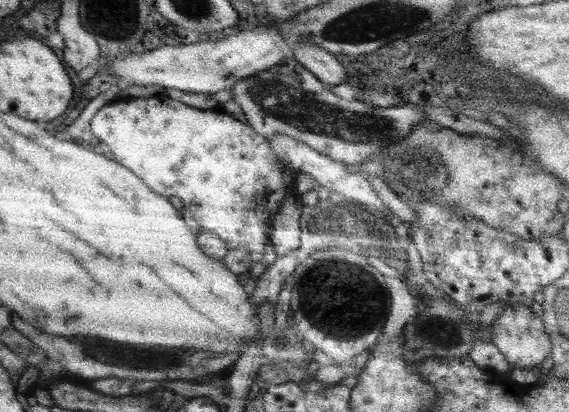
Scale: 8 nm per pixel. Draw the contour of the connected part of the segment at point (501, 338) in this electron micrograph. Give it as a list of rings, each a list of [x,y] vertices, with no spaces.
[[[505,301],[505,307],[496,320],[492,322],[492,341],[504,358],[508,359],[512,370],[539,369],[537,364],[551,356],[552,344],[545,332],[543,321],[530,307],[520,303]]]

